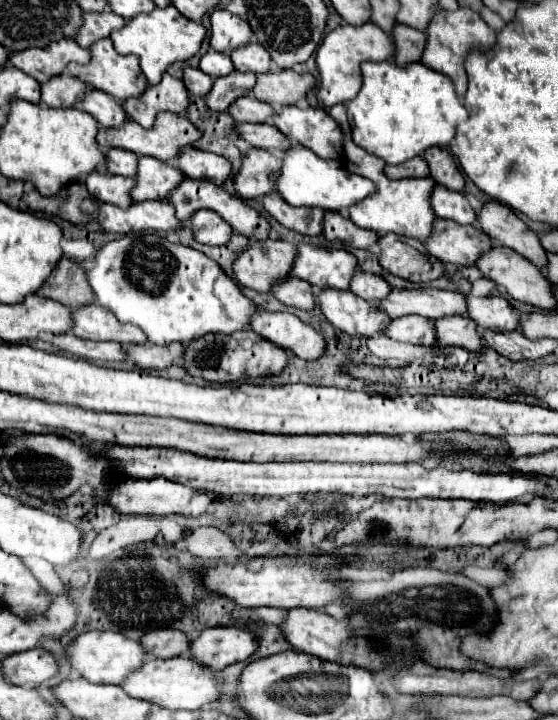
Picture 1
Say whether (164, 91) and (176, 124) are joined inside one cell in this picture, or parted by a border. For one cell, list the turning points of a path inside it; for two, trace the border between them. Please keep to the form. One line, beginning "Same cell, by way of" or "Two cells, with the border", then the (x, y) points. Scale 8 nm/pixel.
Two cells, with the border (127, 118), (149, 129), (161, 112), (185, 114)

